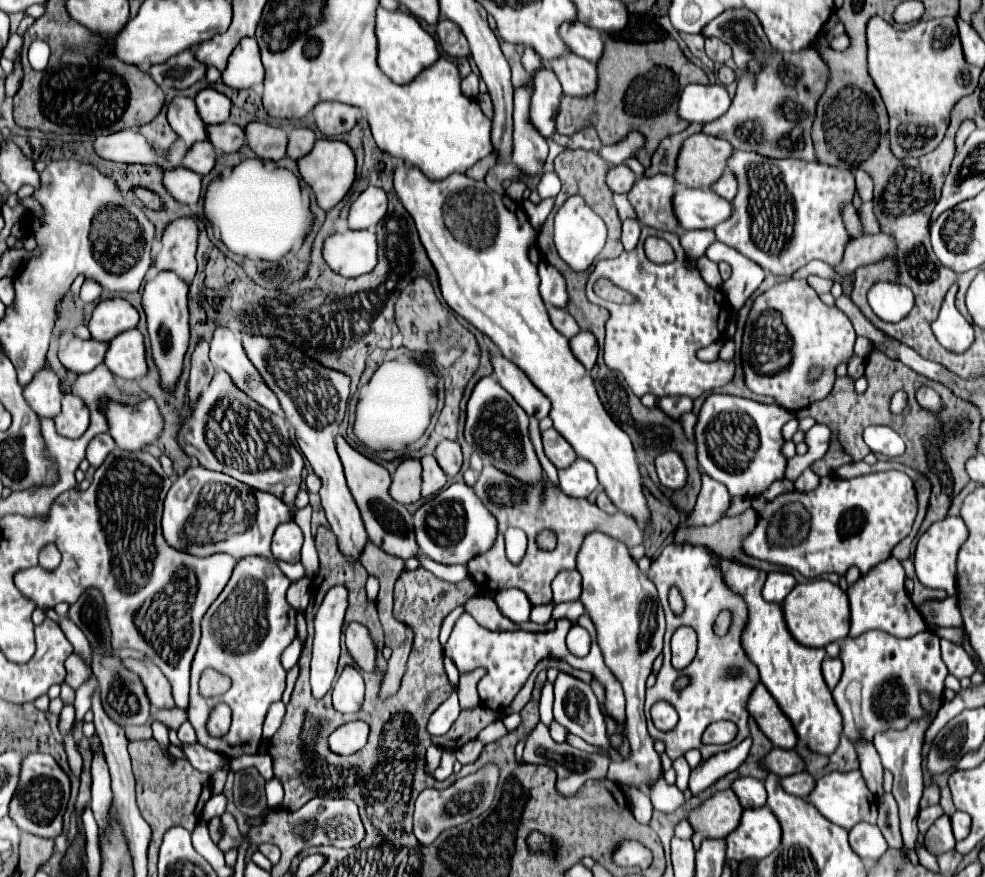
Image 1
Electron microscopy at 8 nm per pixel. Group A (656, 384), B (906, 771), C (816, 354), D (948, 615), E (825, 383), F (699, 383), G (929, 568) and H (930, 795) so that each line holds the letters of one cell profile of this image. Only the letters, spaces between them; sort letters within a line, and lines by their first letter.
A F
B
C E
D
G
H

